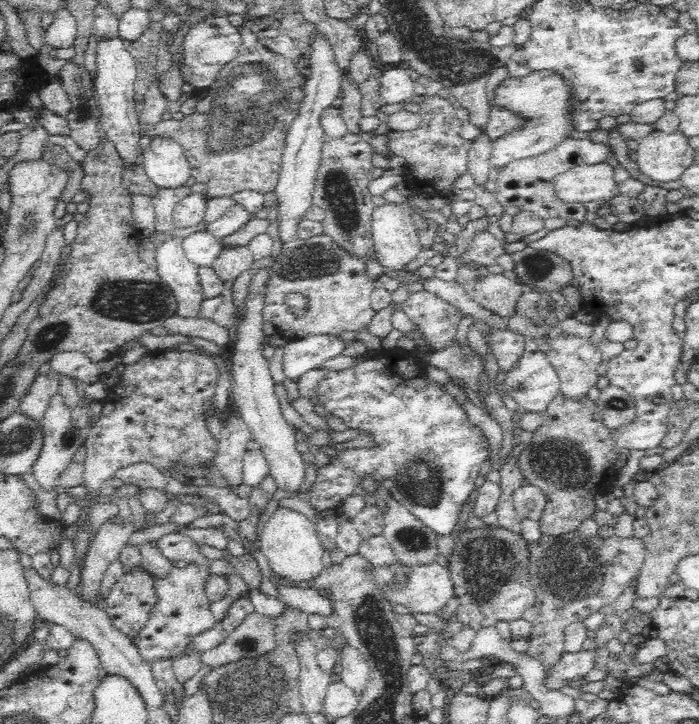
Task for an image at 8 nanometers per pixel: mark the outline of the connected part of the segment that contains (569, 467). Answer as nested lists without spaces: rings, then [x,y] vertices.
[[[558,393],[542,412],[544,422],[534,432],[528,448],[518,456],[526,484],[538,486],[546,496],[540,533],[558,537],[579,529],[597,510],[595,498],[605,495],[631,454],[617,446],[602,423],[600,408],[588,396],[574,401]]]

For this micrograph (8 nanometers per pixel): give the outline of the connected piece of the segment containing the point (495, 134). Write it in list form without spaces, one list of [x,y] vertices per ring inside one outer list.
[[[500,105],[492,106],[489,113],[489,122],[485,133],[490,137],[490,143],[494,144],[500,138],[505,137],[513,132],[524,129],[524,126],[530,122],[524,115],[516,113],[506,107]]]

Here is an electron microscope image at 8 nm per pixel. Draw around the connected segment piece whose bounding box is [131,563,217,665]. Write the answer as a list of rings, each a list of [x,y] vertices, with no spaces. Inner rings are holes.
[[[186,563],[170,568],[165,578],[154,576],[157,600],[150,608],[144,628],[131,636],[132,642],[148,665],[162,658],[178,657],[195,636],[214,628],[217,621],[212,615],[204,589],[210,573],[209,564]]]

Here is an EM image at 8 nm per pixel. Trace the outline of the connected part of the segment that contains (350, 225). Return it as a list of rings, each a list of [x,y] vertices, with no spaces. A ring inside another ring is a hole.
[[[347,132],[344,136],[338,138],[326,138],[324,144],[322,144],[323,158],[321,166],[318,167],[317,182],[312,197],[313,205],[325,211],[325,217],[322,222],[323,233],[334,240],[345,252],[364,261],[364,263],[368,258],[376,258],[371,227],[375,205],[372,201],[373,194],[368,190],[370,178],[366,176],[368,170],[373,167],[371,161],[373,148],[368,139],[369,136],[362,132]]]

